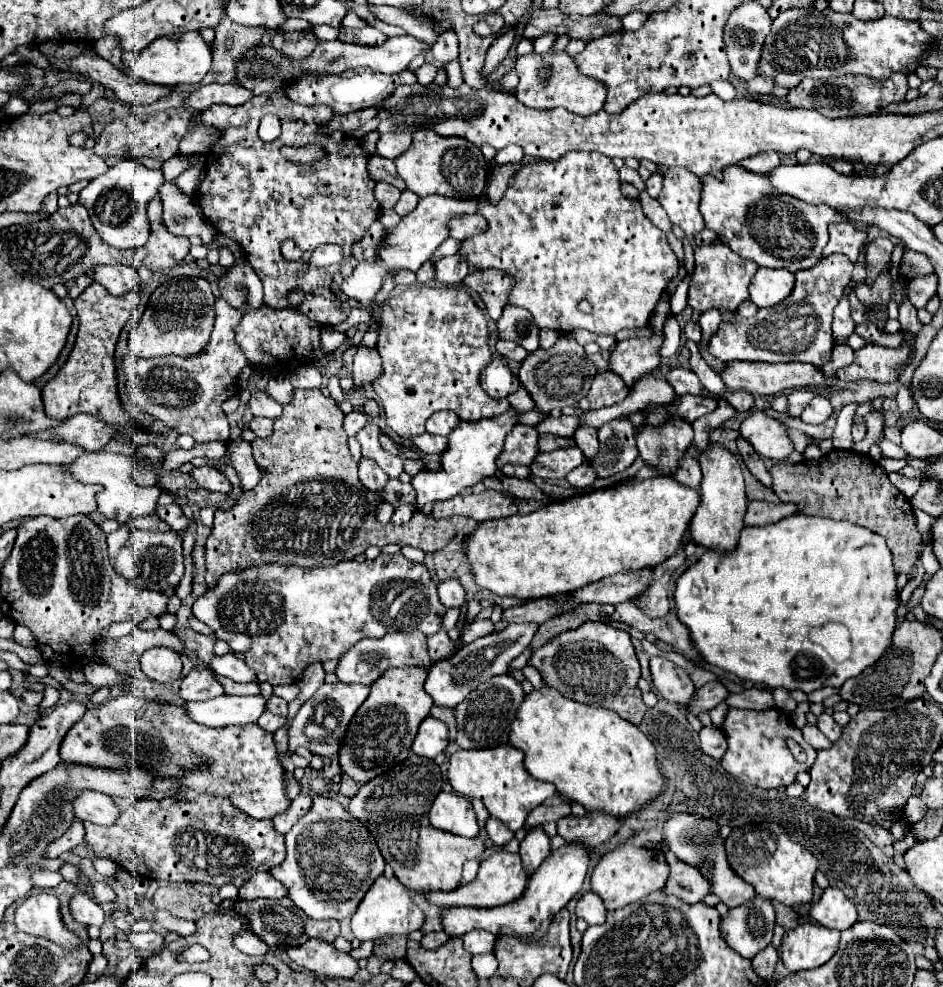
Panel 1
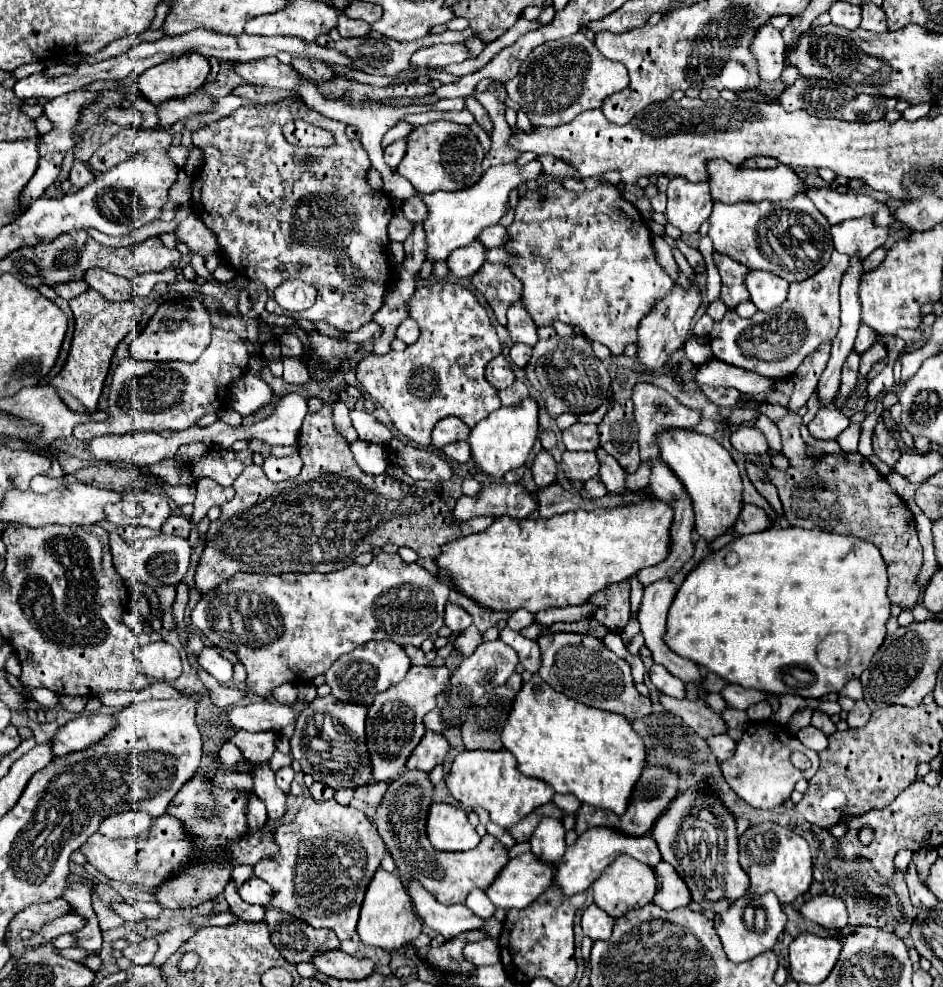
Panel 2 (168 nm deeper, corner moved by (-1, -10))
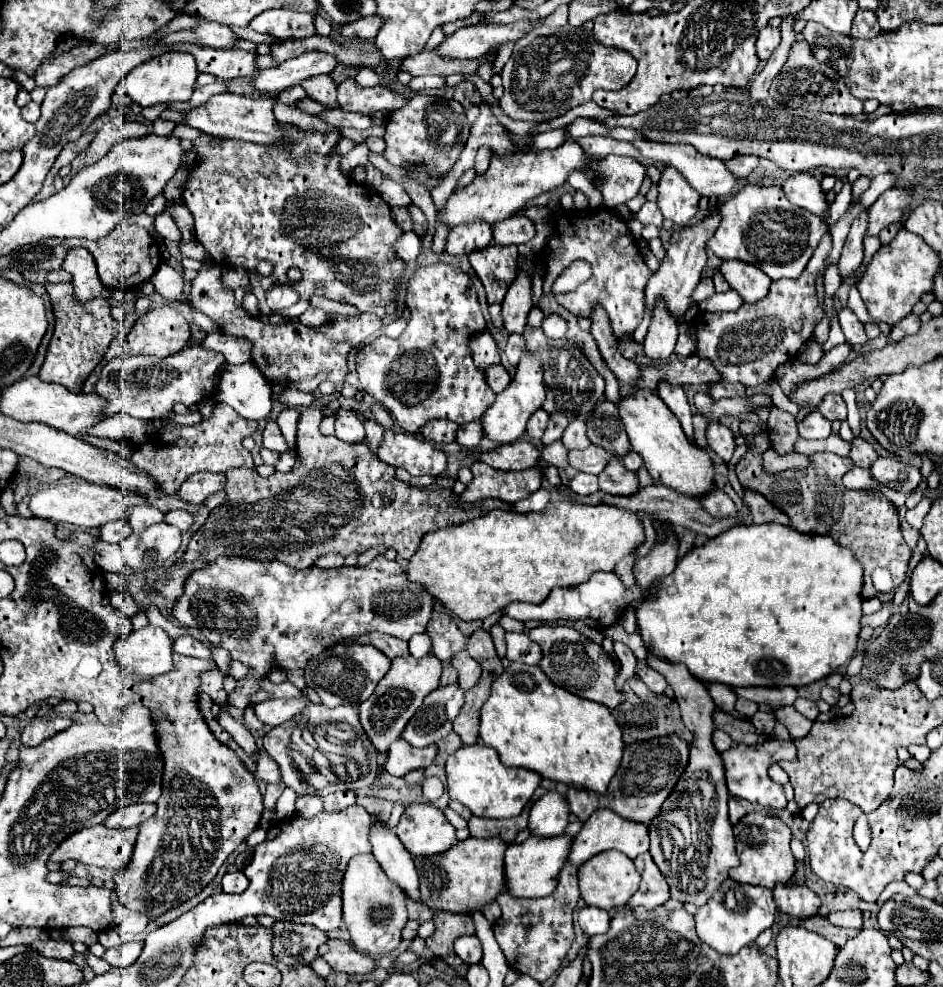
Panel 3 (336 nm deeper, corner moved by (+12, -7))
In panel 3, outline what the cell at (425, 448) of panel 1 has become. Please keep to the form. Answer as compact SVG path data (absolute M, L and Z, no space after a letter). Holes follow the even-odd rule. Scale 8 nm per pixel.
M473 421L473 423L465 423L459 427L457 431L457 443L461 443L465 449L473 449L481 443L483 439L483 425L481 421Z

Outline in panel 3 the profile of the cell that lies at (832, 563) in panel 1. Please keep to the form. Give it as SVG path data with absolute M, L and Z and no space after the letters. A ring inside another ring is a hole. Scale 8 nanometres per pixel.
M765 523L765 525L735 525L727 529L723 535L717 535L715 539L709 539L705 545L693 547L687 555L683 555L675 567L675 571L651 585L649 597L637 603L635 617L639 635L647 649L651 649L653 655L669 661L669 663L683 663L693 677L707 683L723 683L729 687L803 687L813 681L819 681L827 677L829 673L837 671L839 667L847 665L849 659L855 653L857 647L857 635L859 635L859 619L861 619L861 603L859 589L863 587L863 567L859 567L857 559L853 559L851 551L843 549L837 541L831 537L819 537L819 535L803 535L795 531L789 525L781 523Z

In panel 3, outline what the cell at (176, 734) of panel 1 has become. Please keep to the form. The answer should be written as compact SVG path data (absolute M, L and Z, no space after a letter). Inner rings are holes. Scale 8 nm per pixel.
M49 717L49 719L35 719L21 731L21 743L23 745L39 745L41 741L49 739L51 735L57 735L65 727L73 725L73 719L69 717Z

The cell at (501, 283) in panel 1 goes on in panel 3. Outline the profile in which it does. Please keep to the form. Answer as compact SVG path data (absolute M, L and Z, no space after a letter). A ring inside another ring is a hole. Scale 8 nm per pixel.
M487 245L469 255L469 261L487 291L487 303L491 307L491 317L495 327L503 325L501 301L517 275L517 269L519 269L517 259L519 259L519 253L515 245L509 245L509 247Z

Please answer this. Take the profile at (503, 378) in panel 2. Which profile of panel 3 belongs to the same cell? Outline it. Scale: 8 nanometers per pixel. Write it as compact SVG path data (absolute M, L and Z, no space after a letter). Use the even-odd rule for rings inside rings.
M483 329L479 335L473 335L469 347L471 347L473 361L479 369L485 369L491 363L499 363L497 343L495 343L495 339L491 337L491 333L487 329Z

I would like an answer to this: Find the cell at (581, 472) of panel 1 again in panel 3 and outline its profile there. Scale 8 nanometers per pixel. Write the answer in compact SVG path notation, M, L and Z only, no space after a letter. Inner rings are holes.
M577 473L571 481L569 481L569 489L575 495L591 495L599 491L597 485L597 477L595 475L587 475L587 473Z

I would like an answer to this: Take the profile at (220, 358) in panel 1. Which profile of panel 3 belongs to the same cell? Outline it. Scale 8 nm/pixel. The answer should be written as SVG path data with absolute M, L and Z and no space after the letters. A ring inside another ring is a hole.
M191 345L181 353L169 355L167 359L151 357L117 357L101 369L101 377L95 385L95 391L107 399L103 413L107 417L115 413L129 413L139 419L157 419L163 413L171 411L175 403L195 405L213 395L215 379L225 363L221 353L203 349L201 345Z

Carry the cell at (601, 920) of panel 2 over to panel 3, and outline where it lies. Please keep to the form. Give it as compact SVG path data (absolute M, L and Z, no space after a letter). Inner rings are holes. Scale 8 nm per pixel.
M583 907L579 909L579 925L583 929L585 935L593 937L593 935L599 935L599 933L605 933L609 929L609 913L599 909L599 907Z

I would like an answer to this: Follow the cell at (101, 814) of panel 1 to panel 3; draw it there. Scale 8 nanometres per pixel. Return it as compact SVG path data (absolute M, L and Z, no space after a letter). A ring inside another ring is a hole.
M135 803L135 805L127 805L121 807L119 811L111 813L107 819L107 827L109 829L125 829L125 827L137 827L143 821L147 821L149 817L153 817L157 805L155 803Z

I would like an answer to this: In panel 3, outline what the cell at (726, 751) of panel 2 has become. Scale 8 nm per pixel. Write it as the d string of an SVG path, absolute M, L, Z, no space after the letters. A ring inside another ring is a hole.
M715 731L713 733L713 743L715 743L715 747L717 747L717 751L727 751L731 745L733 745L733 739L725 733L725 731Z

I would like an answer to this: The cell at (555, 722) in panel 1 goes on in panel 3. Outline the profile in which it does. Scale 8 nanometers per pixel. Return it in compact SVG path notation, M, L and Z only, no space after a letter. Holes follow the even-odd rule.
M509 663L481 707L479 737L497 749L505 767L525 767L545 779L603 793L623 755L621 727L605 705L557 687L537 665Z

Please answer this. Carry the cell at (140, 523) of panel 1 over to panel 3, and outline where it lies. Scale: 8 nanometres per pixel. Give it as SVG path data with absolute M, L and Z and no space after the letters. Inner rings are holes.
M111 521L111 523L107 523L107 525L101 527L99 539L101 541L107 541L107 543L121 543L131 533L133 531L131 531L131 525L127 521Z

